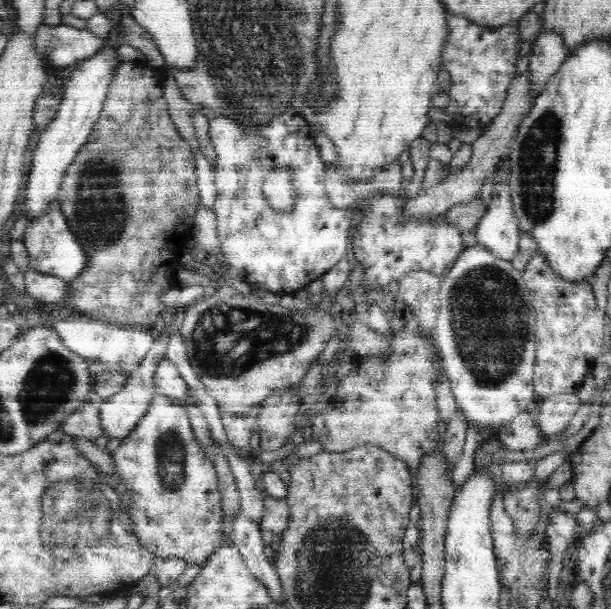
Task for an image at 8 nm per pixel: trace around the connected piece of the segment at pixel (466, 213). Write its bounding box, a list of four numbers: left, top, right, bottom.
[435,199,488,247]

